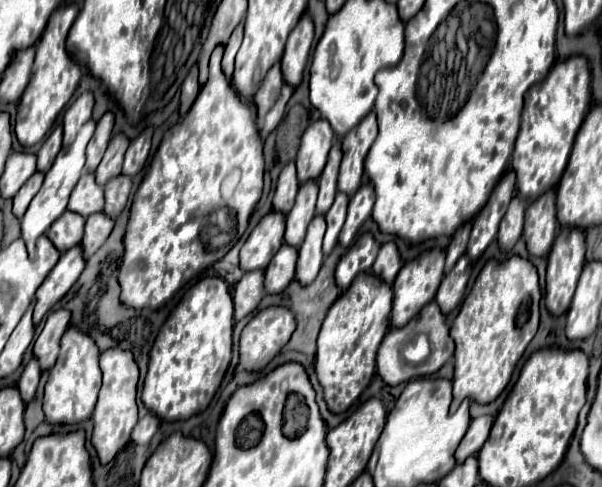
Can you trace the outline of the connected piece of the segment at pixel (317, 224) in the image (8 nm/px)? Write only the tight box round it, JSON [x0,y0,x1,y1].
[295,215,325,285]

